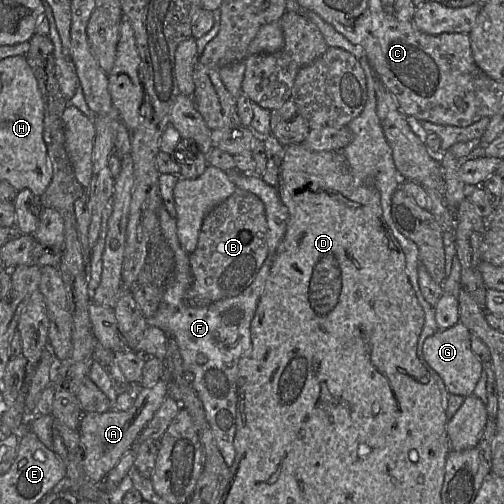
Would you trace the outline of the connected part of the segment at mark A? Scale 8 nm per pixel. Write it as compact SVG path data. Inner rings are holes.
M165 378L150 387L132 386L133 405L125 411L109 409L103 413L83 413L79 422L80 441L84 451L83 466L88 479L99 483L112 470L138 440L142 430L153 418L166 396L168 386Z

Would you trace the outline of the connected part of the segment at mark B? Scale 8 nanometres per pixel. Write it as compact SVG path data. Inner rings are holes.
M237 188L205 217L196 249L189 255L192 284L186 291L187 304L203 307L242 293L255 280L268 257L268 224L265 205L250 191Z

